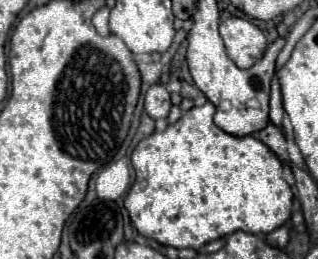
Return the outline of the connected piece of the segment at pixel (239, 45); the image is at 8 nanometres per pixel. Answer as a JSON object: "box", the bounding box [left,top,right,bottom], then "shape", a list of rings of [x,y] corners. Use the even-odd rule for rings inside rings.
{"box":[219,16,267,68],"shape":[[[233,16],[219,24],[221,38],[225,42],[229,58],[239,68],[251,68],[265,52],[267,38],[265,34],[251,24],[247,18]]]}

